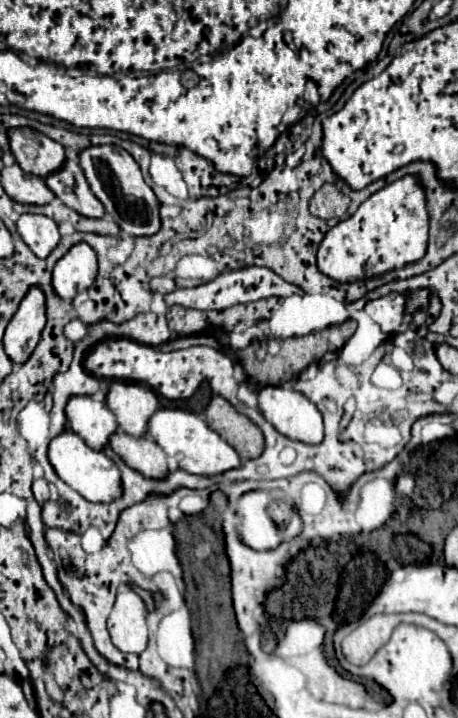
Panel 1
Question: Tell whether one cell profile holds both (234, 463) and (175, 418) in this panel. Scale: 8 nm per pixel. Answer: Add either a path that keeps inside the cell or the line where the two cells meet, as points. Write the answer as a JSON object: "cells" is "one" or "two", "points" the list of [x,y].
{"cells":"one","points":[[199,431]]}

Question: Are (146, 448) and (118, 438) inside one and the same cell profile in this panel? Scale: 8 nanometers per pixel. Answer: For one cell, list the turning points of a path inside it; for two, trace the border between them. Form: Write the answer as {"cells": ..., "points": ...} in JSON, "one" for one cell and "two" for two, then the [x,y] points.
{"cells":"one","points":[[132,447]]}

